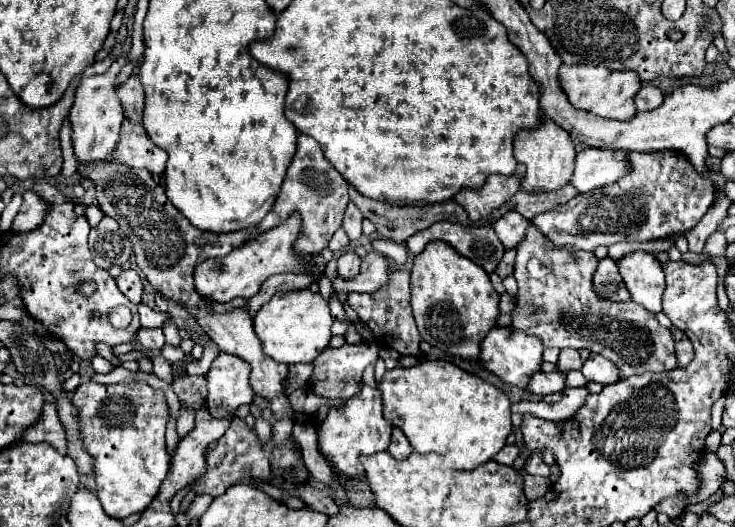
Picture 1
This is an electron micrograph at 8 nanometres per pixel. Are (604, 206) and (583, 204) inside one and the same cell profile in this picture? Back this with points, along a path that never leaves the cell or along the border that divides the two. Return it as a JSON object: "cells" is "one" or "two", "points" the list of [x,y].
{"cells":"one","points":[[594,201]]}

